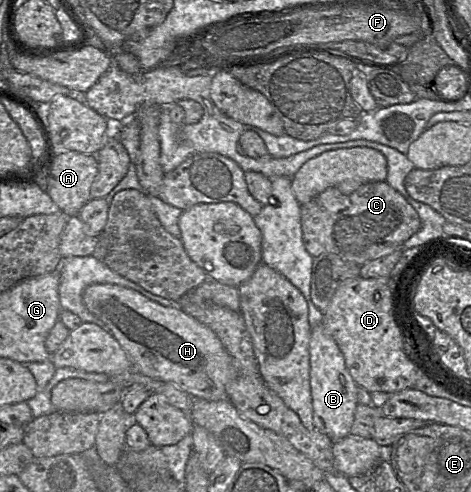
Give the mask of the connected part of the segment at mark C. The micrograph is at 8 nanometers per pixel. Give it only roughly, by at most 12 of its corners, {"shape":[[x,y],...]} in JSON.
{"shape":[[385,181],[300,206],[304,247],[360,266],[421,227]]}

